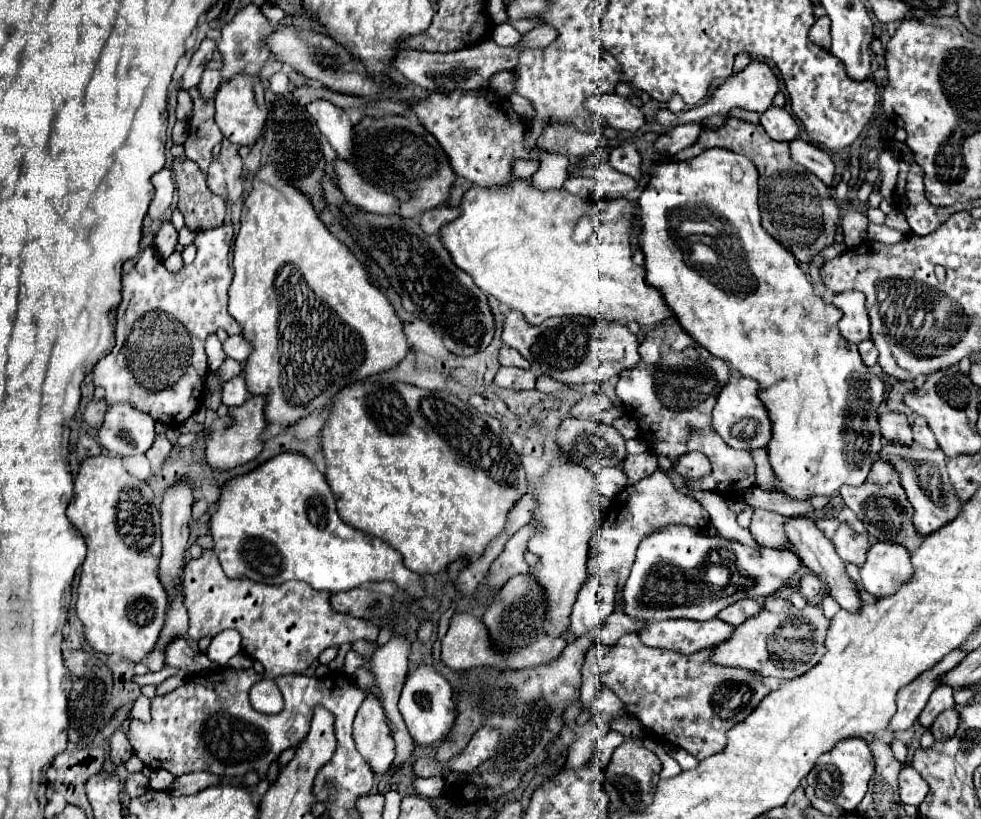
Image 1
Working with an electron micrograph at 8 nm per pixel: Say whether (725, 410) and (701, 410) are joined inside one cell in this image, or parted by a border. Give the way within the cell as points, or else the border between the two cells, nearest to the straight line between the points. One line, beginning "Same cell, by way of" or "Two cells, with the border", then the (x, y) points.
Two cells, with the border (732, 377), (728, 384), (719, 392), (719, 396), (717, 396), (717, 403), (712, 411), (712, 429), (715, 429), (715, 432), (731, 448), (750, 451)

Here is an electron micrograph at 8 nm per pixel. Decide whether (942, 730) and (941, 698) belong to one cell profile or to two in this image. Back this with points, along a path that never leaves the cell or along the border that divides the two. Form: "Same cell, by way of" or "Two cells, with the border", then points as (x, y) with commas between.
Two cells, with the border (930, 729), (930, 727), (933, 725), (933, 722), (935, 721), (935, 718), (939, 717), (939, 714), (942, 714), (945, 710), (957, 706)

